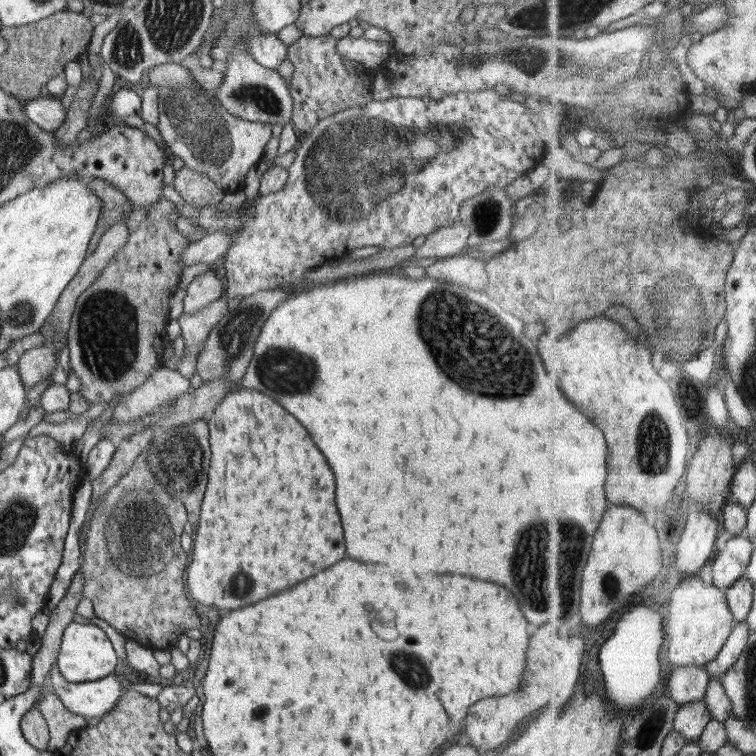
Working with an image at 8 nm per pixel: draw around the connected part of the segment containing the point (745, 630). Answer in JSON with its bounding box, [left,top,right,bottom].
[706,622,753,678]

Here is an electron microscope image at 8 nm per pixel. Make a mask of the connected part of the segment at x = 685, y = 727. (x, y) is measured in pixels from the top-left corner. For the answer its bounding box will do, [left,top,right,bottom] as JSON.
[676,699,714,740]

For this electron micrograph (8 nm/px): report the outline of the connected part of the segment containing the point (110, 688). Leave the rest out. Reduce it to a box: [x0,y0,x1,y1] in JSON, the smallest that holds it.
[49,664,123,718]

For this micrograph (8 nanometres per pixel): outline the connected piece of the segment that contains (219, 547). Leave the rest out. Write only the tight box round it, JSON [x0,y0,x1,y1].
[185,387,346,610]

